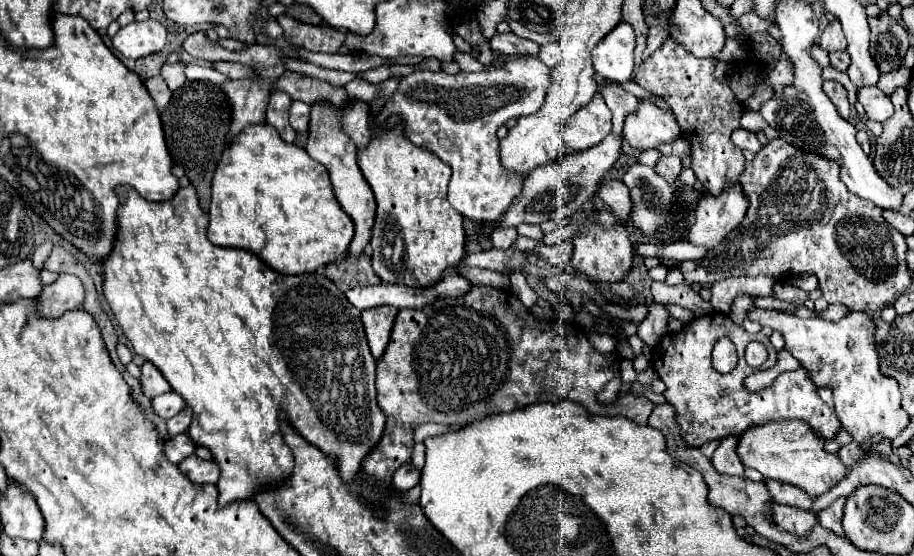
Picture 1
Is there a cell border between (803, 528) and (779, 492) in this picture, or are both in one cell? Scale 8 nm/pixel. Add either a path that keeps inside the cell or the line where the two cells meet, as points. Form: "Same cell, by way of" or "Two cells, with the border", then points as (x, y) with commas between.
Two cells, with the border (770, 503), (785, 504), (786, 506), (801, 508), (802, 510), (811, 510)

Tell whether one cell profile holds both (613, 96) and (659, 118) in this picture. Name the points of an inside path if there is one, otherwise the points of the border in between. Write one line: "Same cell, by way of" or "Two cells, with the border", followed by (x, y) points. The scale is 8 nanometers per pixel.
Two cells, with the border (622, 137), (624, 120), (630, 112), (633, 112), (638, 107), (639, 101)

